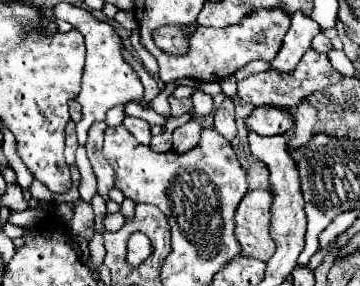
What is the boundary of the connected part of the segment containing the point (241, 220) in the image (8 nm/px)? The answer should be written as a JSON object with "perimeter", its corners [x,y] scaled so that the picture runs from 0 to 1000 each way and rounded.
{"perimeter":[[[689,668],[650,752],[650,829],[672,864],[672,892],[744,913],[761,892],[761,843],[750,843],[750,668]]]}

